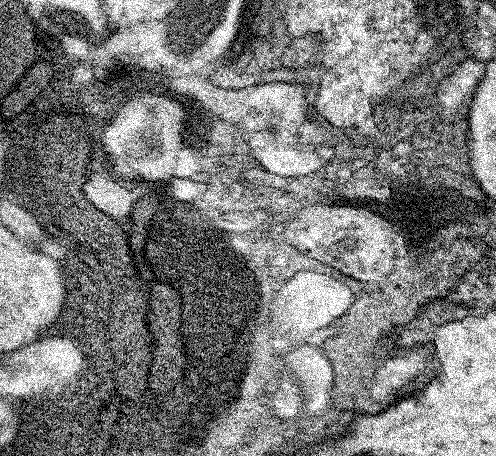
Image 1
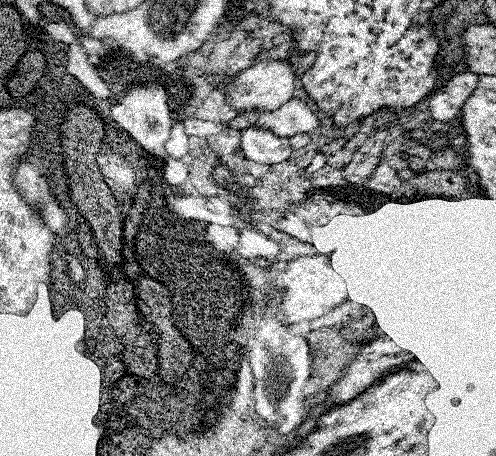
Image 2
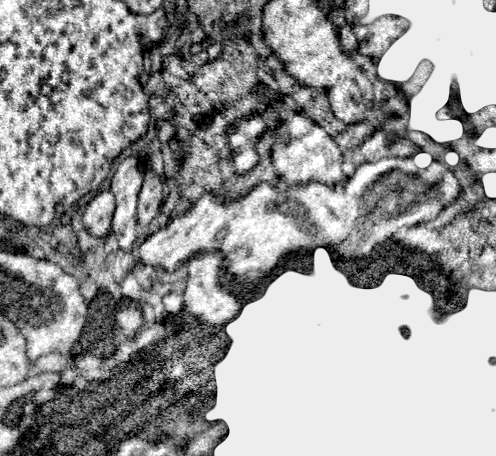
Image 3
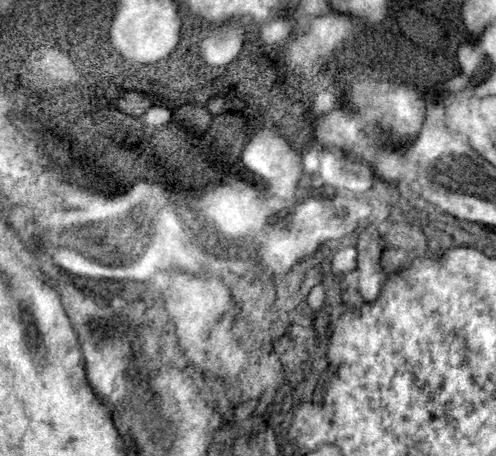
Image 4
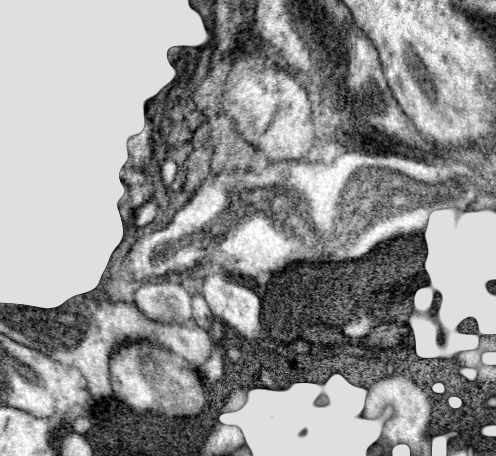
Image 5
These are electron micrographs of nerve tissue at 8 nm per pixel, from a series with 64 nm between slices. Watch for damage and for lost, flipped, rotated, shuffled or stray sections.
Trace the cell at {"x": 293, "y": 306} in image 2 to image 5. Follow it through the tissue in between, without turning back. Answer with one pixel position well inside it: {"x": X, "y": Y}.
{"x": 275, "y": 107}

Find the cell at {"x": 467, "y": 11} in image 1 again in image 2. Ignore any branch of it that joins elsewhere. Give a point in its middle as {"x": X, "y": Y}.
{"x": 482, "y": 45}

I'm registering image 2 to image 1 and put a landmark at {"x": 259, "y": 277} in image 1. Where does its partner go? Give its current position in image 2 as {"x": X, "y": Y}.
{"x": 251, "y": 270}

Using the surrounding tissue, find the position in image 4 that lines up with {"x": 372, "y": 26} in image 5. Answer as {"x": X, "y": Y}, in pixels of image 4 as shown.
{"x": 88, "y": 406}

